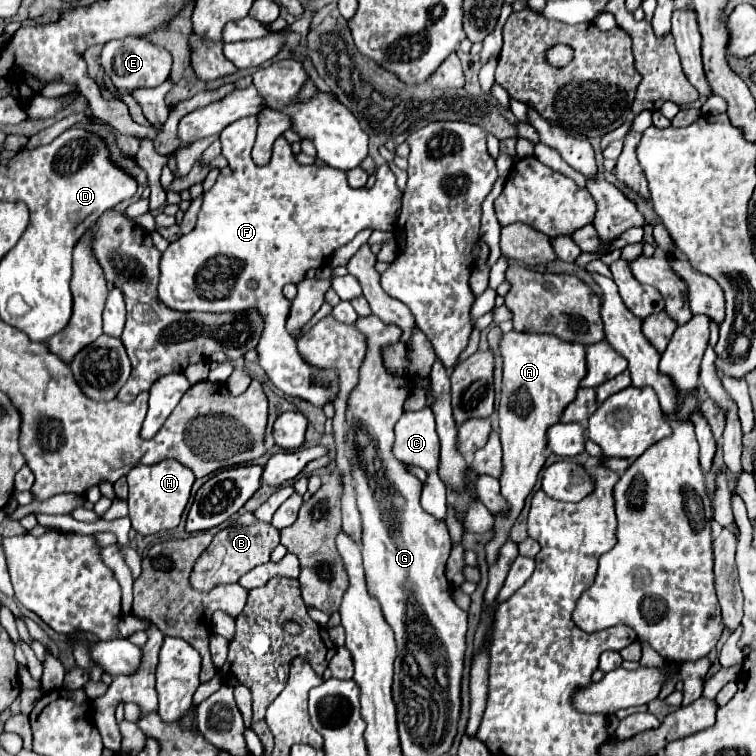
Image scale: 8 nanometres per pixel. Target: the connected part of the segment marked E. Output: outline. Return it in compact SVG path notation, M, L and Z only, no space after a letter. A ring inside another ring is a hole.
M125 38L125 40L111 40L103 46L101 52L101 66L111 82L119 90L133 90L133 88L155 88L163 84L171 72L171 54L155 46L145 38Z

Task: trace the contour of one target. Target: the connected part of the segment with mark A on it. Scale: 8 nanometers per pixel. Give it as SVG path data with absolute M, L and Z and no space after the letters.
M511 330L501 336L499 352L503 358L503 394L505 394L505 398L501 394L501 402L499 402L499 434L501 434L501 444L503 444L503 472L499 476L499 482L501 482L501 494L503 494L505 502L509 504L509 508L507 508L507 512L499 512L493 516L493 520L495 520L493 538L485 546L487 566L493 566L497 562L499 550L509 540L509 532L525 506L525 498L531 494L531 490L537 482L539 470L545 464L543 450L547 444L547 440L545 440L547 426L553 426L559 420L561 410L565 410L565 406L575 400L579 382L585 376L585 346L579 346L577 342L575 344L559 342L553 334L529 334L529 332Z

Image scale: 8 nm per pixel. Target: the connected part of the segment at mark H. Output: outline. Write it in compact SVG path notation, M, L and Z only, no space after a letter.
M169 458L169 460L161 460L157 464L151 464L151 466L137 464L127 474L127 482L129 482L131 526L133 526L135 532L147 536L147 534L155 534L155 532L161 532L161 530L175 528L179 524L181 514L185 510L185 504L189 500L195 476L187 466Z

